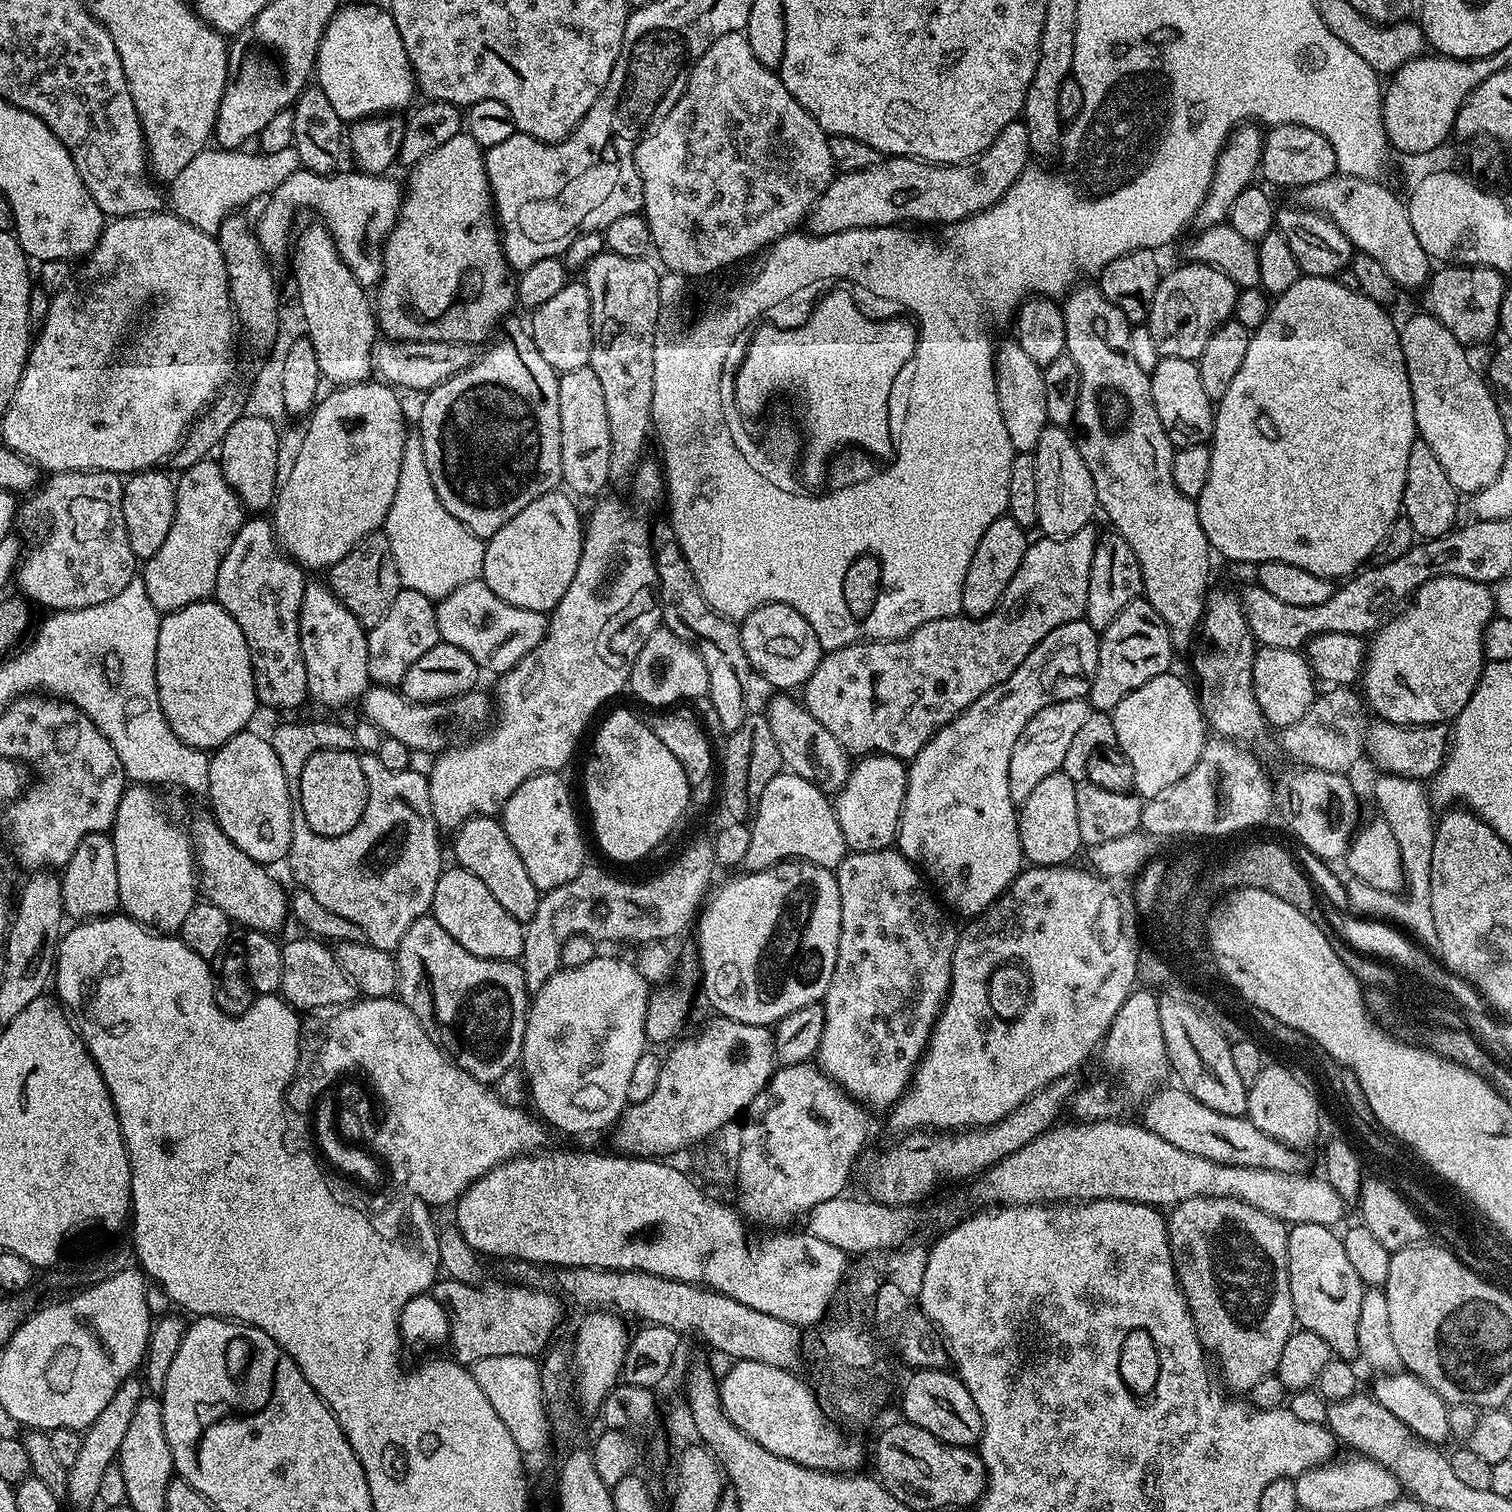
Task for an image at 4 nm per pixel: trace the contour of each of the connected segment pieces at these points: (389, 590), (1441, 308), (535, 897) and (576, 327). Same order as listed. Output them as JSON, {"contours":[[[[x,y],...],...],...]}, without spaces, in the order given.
{"contours":[[[[383,531],[371,532],[355,548],[351,548],[330,569],[330,587],[336,597],[357,616],[365,629],[370,629],[390,610],[390,602],[398,598],[402,587],[398,566]]],[[[1444,266],[1440,268],[1441,272],[1433,271],[1430,279],[1427,281],[1424,292],[1424,308],[1423,311],[1427,315],[1432,316],[1438,322],[1442,322],[1442,326],[1446,326],[1446,330],[1450,330],[1450,334],[1454,334],[1454,338],[1458,338],[1460,343],[1468,346],[1475,340],[1486,337],[1496,328],[1496,323],[1500,320],[1500,303],[1504,300],[1504,284],[1501,273],[1495,268],[1489,267],[1461,267],[1461,266]]],[[[475,814],[463,821],[455,832],[456,837],[452,840],[455,863],[474,874],[478,882],[483,882],[486,890],[498,898],[506,914],[514,917],[521,926],[528,925],[534,918],[534,910],[538,910],[542,894],[534,882],[530,882],[530,874],[526,874],[526,866],[522,866],[522,858],[518,858],[518,850],[514,850],[514,842],[510,842],[503,823],[492,814]]],[[[569,282],[554,298],[541,302],[532,316],[530,335],[536,349],[550,362],[556,373],[569,372],[588,367],[592,349],[592,300],[588,297],[588,285],[583,282]]]]}

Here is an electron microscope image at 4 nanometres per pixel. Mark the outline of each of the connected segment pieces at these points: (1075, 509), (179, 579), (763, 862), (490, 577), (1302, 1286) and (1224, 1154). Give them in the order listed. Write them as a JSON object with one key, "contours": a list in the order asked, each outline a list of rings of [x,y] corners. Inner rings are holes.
{"contours":[[[[1049,426],[1042,430],[1042,438],[1038,438],[1038,442],[1036,443],[1034,449],[1034,455],[1036,457],[1036,481],[1038,482],[1038,516],[1036,518],[1036,522],[1041,532],[1045,537],[1048,538],[1063,538],[1065,536],[1073,536],[1074,534],[1078,534],[1078,530],[1082,530],[1083,528],[1089,527],[1093,523],[1092,515],[1095,512],[1098,512],[1098,505],[1096,503],[1096,491],[1094,490],[1094,478],[1090,474],[1090,470],[1086,466],[1086,462],[1082,458],[1082,454],[1078,450],[1078,446],[1076,445],[1073,433],[1068,433],[1069,429],[1064,426]]],[[[205,458],[180,472],[175,485],[176,509],[170,534],[166,534],[158,554],[151,556],[142,568],[146,592],[160,614],[207,601],[215,593],[218,566],[222,566],[230,542],[234,542],[246,519],[244,505],[215,459]]],[[[791,770],[781,771],[762,790],[762,798],[754,805],[756,821],[751,821],[750,850],[746,850],[743,867],[748,870],[770,868],[773,864],[796,861],[835,870],[850,849],[838,824],[833,801],[818,786],[806,782]]],[[[564,490],[542,494],[526,510],[518,510],[502,530],[487,537],[482,579],[498,598],[510,602],[510,606],[551,613],[562,594],[566,594],[570,582],[574,582],[583,541],[580,518],[571,499]]],[[[1293,1224],[1287,1229],[1288,1236],[1288,1281],[1290,1282],[1290,1298],[1294,1306],[1294,1314],[1296,1315],[1295,1323],[1299,1325],[1303,1331],[1313,1332],[1319,1337],[1326,1338],[1326,1342],[1332,1347],[1333,1353],[1340,1358],[1355,1357],[1358,1352],[1358,1314],[1362,1310],[1362,1298],[1364,1297],[1365,1283],[1358,1278],[1354,1265],[1350,1263],[1350,1258],[1346,1258],[1346,1250],[1344,1249],[1344,1241],[1339,1235],[1335,1236],[1335,1231],[1326,1226],[1318,1226],[1317,1224]]],[[[1177,1091],[1157,1095],[1154,1100],[1156,1105],[1149,1110],[1146,1121],[1147,1127],[1166,1142],[1223,1166],[1276,1168],[1279,1165],[1281,1147],[1275,1141],[1261,1140],[1259,1135],[1252,1134],[1252,1124],[1247,1115],[1218,1113],[1217,1110],[1203,1105],[1188,1091]]]]}

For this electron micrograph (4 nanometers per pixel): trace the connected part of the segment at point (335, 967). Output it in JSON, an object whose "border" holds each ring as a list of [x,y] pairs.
{"border":[[[304,938],[308,940],[292,940],[281,947],[282,954],[282,982],[280,992],[283,999],[287,1000],[293,1008],[330,1008],[339,1009],[341,1006],[351,1005],[357,999],[358,993],[353,984],[348,981],[348,976],[340,969],[340,962],[336,959],[333,949],[327,943],[316,938]]]}

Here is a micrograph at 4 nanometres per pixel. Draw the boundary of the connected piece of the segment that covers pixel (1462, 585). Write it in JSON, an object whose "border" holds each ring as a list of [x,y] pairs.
{"border":[[[1439,575],[1415,589],[1416,601],[1405,610],[1404,616],[1390,621],[1385,628],[1383,625],[1375,633],[1376,645],[1373,648],[1371,645],[1370,655],[1366,660],[1362,692],[1371,711],[1376,711],[1381,721],[1405,726],[1455,721],[1466,702],[1470,702],[1480,676],[1484,673],[1484,631],[1498,612],[1493,589],[1488,587],[1487,583],[1479,580]]]}

